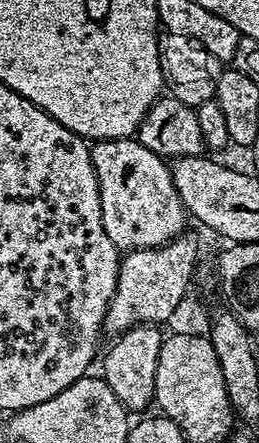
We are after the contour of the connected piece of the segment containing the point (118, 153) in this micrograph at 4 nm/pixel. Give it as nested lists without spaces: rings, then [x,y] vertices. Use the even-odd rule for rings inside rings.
[[[134,137],[105,138],[96,141],[91,146],[91,159],[99,185],[101,196],[101,220],[109,240],[121,252],[128,250],[144,250],[154,246],[164,246],[174,238],[184,233],[183,221],[188,221],[189,215],[183,209],[183,202],[177,196],[177,188],[171,179],[170,165],[158,154],[149,152]]]

